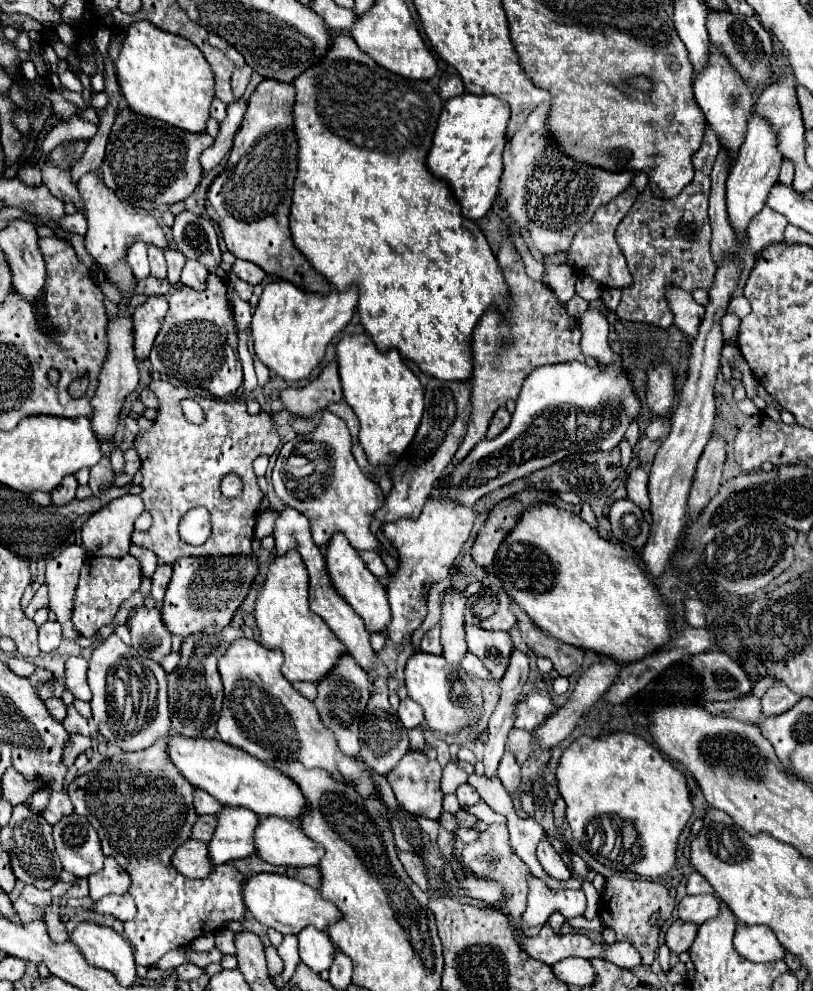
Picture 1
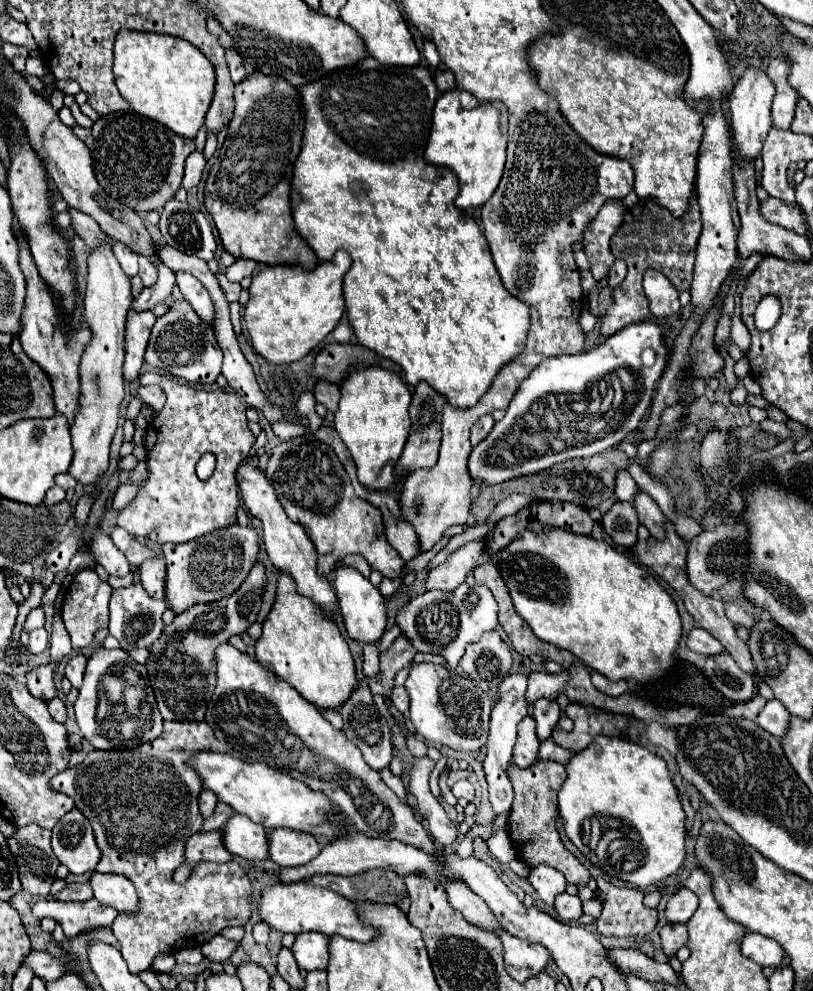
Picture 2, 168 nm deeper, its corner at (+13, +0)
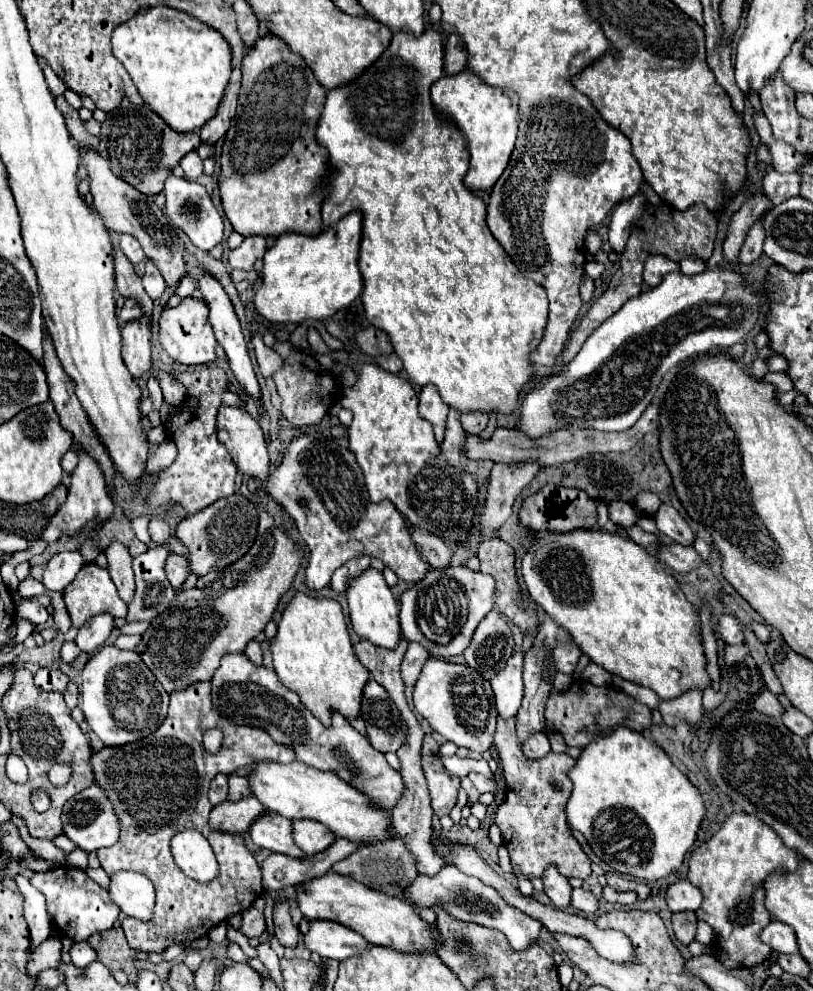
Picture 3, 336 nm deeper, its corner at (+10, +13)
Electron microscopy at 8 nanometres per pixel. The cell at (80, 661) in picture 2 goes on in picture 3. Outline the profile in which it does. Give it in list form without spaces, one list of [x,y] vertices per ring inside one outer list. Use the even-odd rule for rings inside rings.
[[[96,615],[94,619],[90,619],[74,639],[80,653],[94,653],[108,639],[112,627],[112,615]]]

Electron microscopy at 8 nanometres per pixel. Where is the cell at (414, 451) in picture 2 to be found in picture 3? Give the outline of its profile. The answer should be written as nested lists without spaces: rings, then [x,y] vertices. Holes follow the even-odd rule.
[[[426,385],[420,391],[420,417],[432,423],[436,441],[442,441],[444,427],[446,427],[446,415],[448,415],[448,405],[440,399],[438,391],[434,385]]]

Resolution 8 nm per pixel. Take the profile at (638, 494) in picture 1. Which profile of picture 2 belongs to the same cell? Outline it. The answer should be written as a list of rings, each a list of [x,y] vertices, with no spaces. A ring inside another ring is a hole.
[[[639,492],[635,496],[635,502],[633,502],[637,514],[639,514],[639,522],[651,532],[653,538],[657,540],[663,540],[665,538],[665,528],[663,528],[663,512],[659,510],[659,506],[655,504],[655,500],[651,496],[647,496],[645,492]]]

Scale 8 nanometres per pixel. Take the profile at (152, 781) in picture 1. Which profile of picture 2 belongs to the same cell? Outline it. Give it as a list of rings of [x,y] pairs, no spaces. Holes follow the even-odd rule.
[[[165,722],[163,732],[167,734],[141,744],[135,750],[91,750],[79,766],[67,768],[53,778],[53,788],[71,796],[77,808],[81,808],[93,824],[97,844],[103,854],[95,870],[123,874],[137,888],[141,912],[137,916],[117,916],[111,926],[131,974],[147,970],[157,954],[175,954],[185,946],[203,946],[227,926],[245,926],[251,916],[253,886],[247,872],[235,860],[225,864],[199,862],[195,864],[189,880],[183,884],[173,882],[173,872],[185,864],[185,842],[191,834],[199,832],[203,824],[197,798],[205,786],[201,776],[189,766],[189,760],[195,752],[227,752],[241,760],[247,760],[247,756],[239,754],[229,744],[219,742],[207,722]]]

